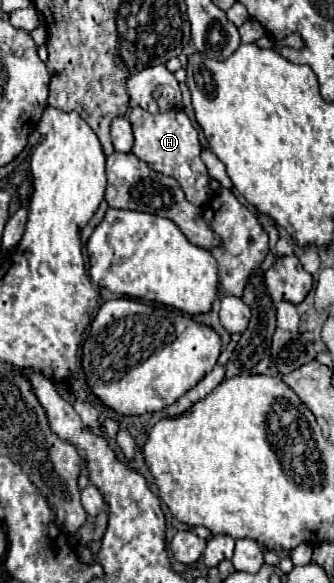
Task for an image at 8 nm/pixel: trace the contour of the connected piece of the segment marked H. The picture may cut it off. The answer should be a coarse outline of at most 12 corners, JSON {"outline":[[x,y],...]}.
{"outline":[[132,108],[132,154],[208,200],[198,132],[182,110]]}

